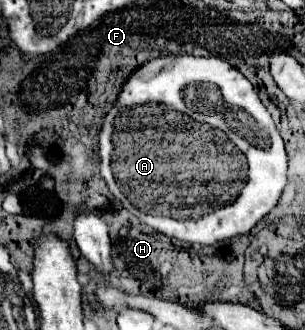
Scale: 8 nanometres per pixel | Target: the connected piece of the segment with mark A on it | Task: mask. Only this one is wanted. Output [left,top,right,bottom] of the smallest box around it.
[99,57,287,245]

